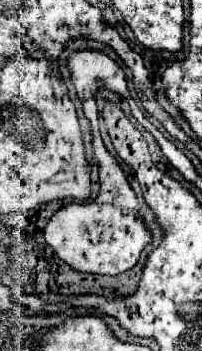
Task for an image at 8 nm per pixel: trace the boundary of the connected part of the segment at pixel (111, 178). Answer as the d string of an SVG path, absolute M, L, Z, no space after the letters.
M101 139L93 141L93 149L95 159L99 161L99 197L93 203L71 203L67 207L61 207L45 227L45 241L75 271L125 273L137 265L141 251L151 243L153 235L139 215L135 191L131 189L115 157L105 149Z

